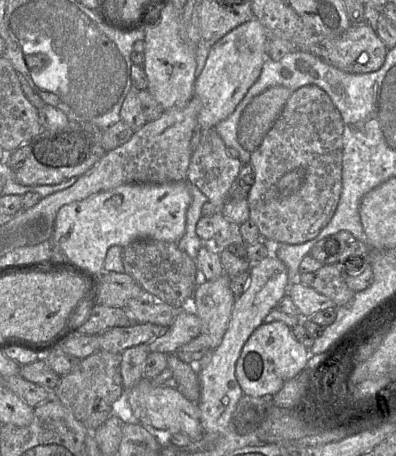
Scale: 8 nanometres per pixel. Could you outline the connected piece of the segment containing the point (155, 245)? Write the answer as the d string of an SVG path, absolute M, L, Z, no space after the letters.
M139 239L125 246L122 251L125 273L131 276L141 288L175 309L194 296L197 287L198 268L194 259L180 250L177 243L153 239Z

